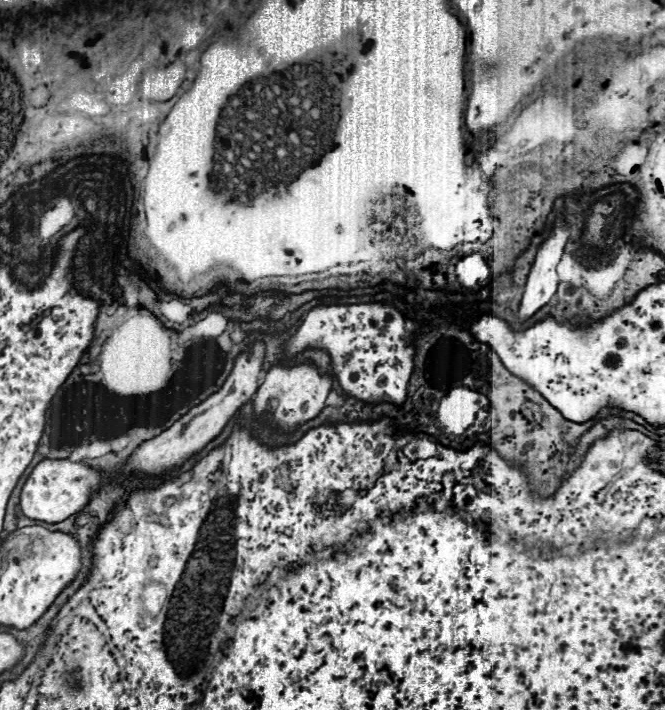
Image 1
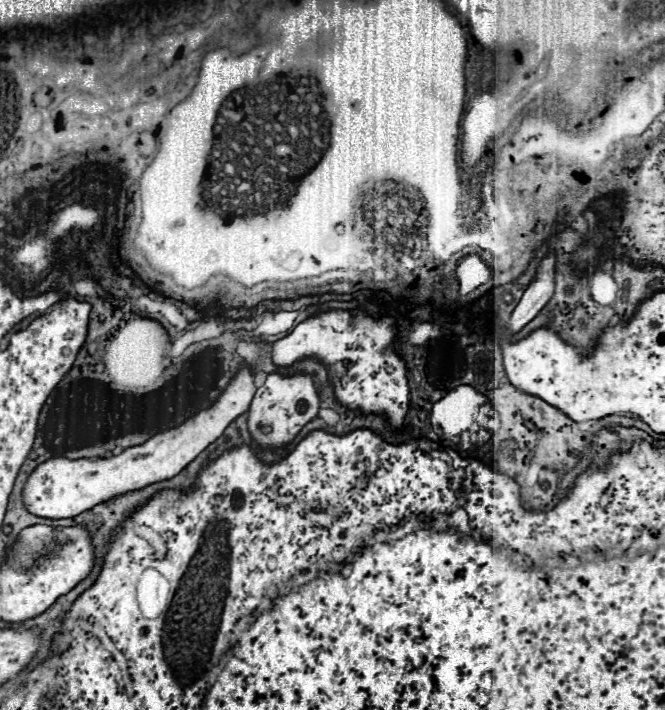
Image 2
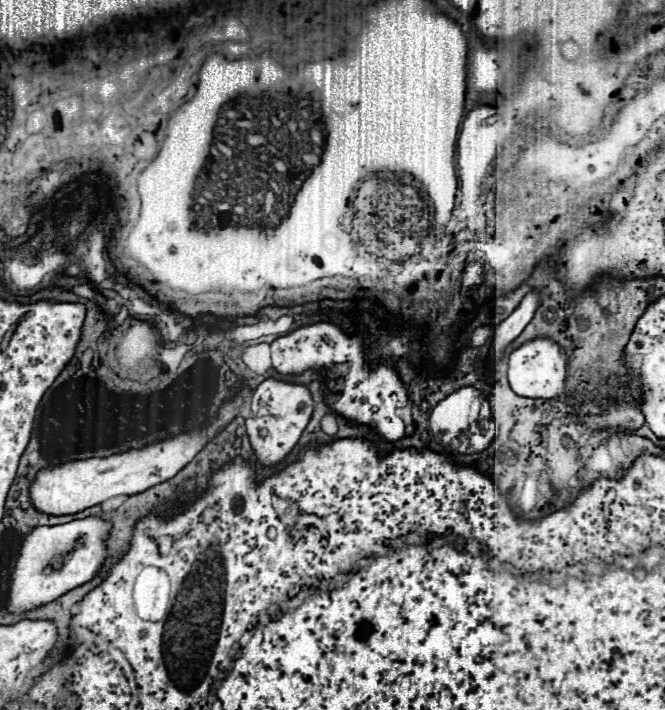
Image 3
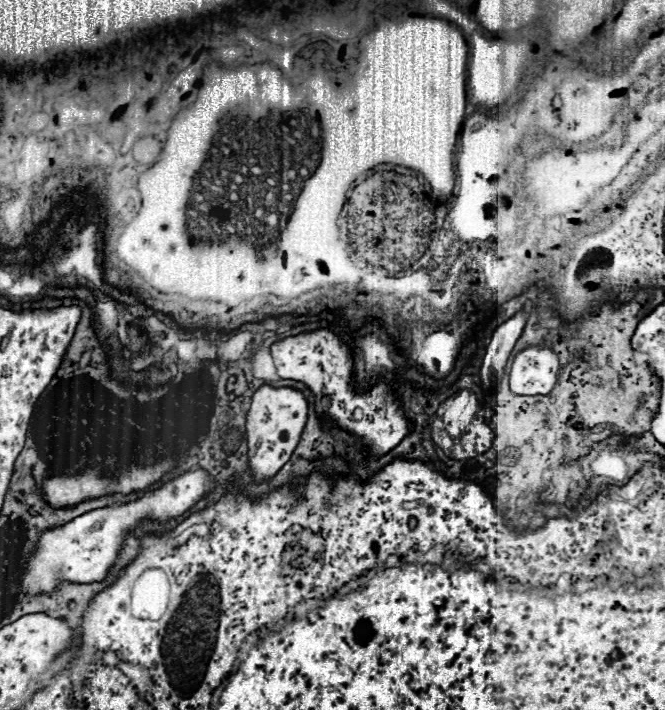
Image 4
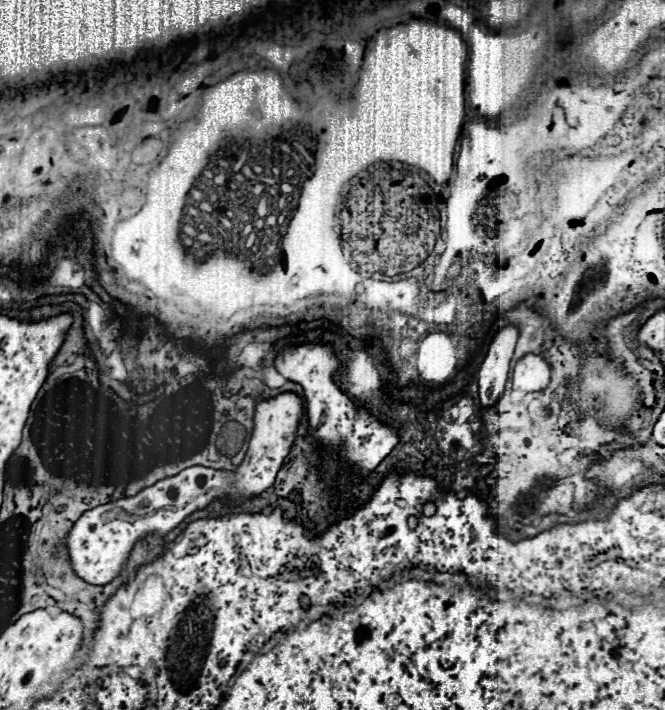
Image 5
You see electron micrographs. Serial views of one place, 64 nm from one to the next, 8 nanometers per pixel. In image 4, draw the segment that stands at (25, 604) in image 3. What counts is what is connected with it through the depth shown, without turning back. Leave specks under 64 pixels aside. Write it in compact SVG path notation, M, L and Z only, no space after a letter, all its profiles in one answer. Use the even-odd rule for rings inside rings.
M202 468L190 470L174 480L164 482L156 490L146 490L144 496L134 502L126 502L116 508L90 510L74 518L66 526L44 532L24 568L22 590L28 594L38 594L38 592L52 594L58 588L58 582L62 580L80 582L80 584L104 582L110 568L118 560L126 536L132 530L136 530L144 520L150 520L154 524L168 524L170 520L180 518L184 512L188 512L192 506L204 500L210 492L214 492L214 488L216 488L216 480L210 476L208 470Z

